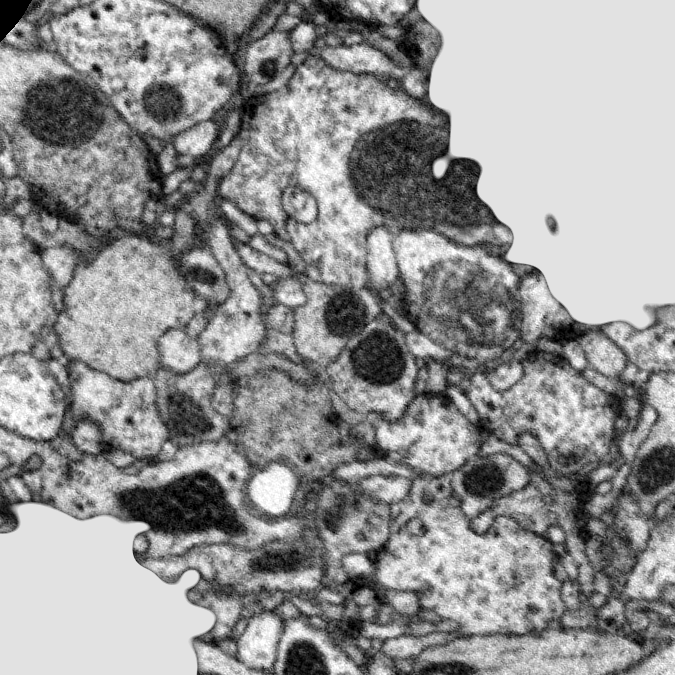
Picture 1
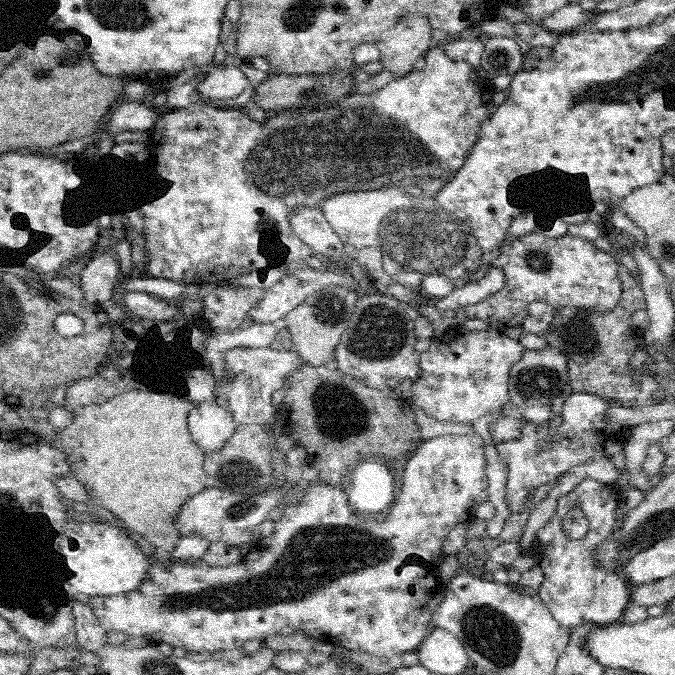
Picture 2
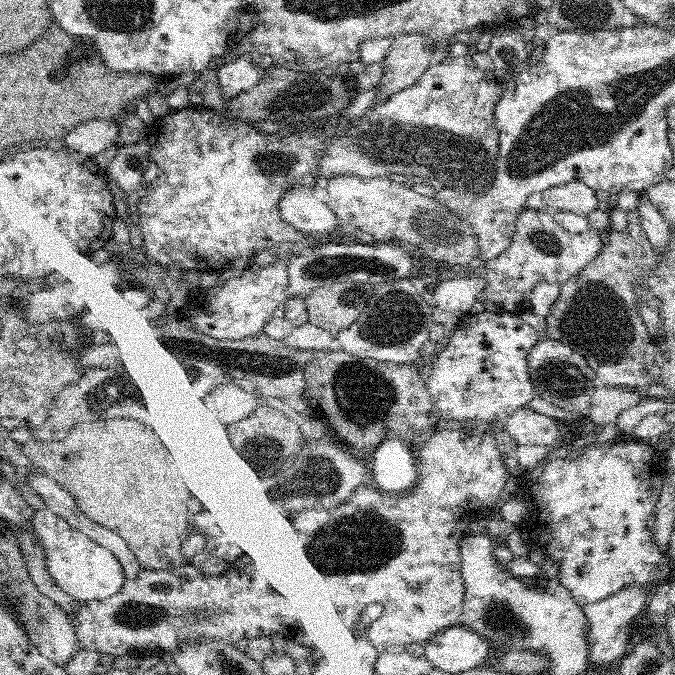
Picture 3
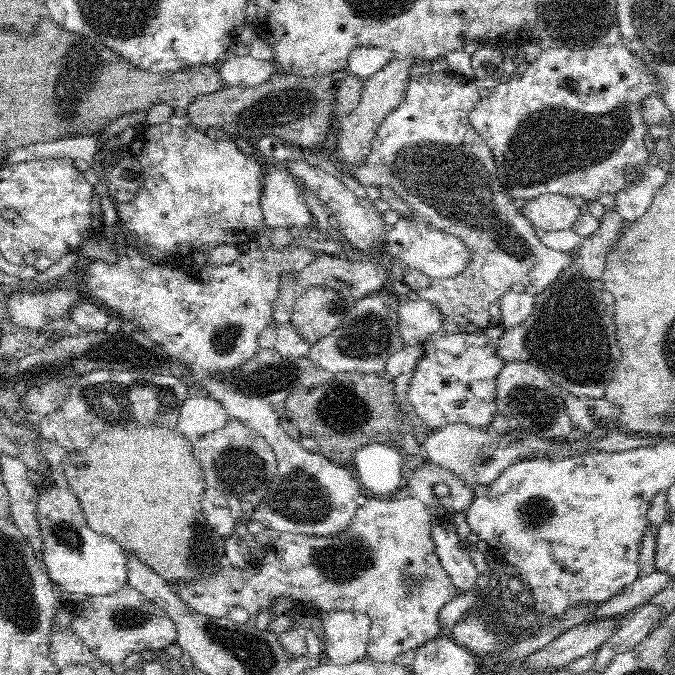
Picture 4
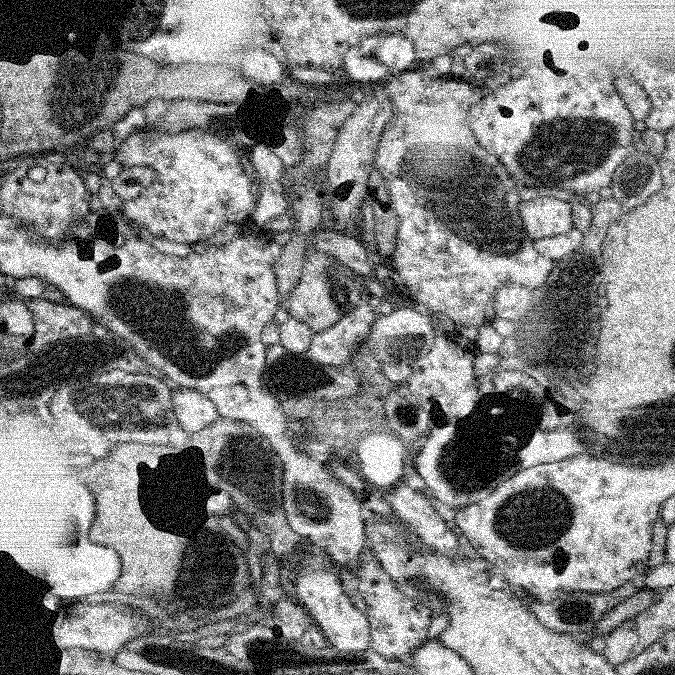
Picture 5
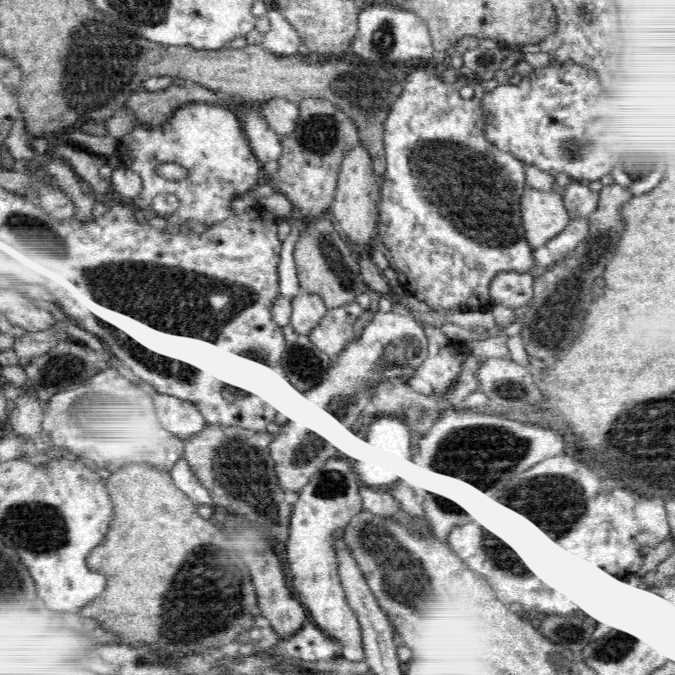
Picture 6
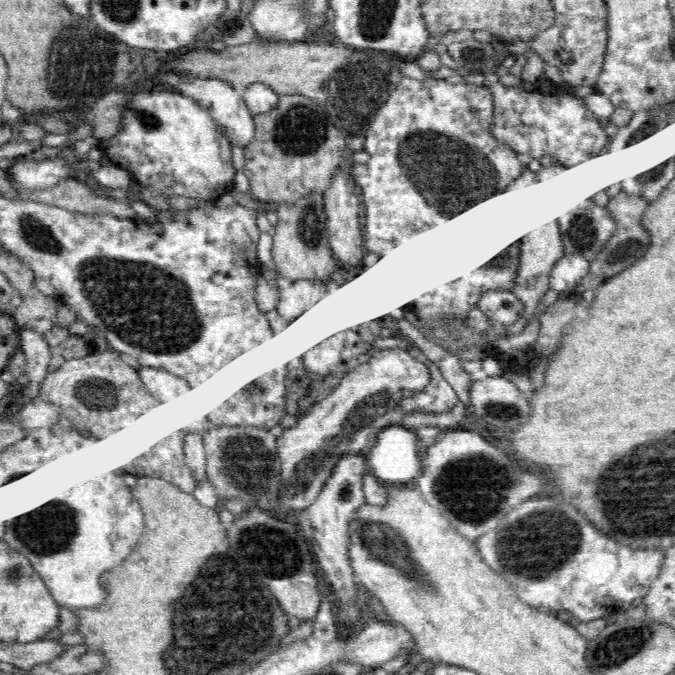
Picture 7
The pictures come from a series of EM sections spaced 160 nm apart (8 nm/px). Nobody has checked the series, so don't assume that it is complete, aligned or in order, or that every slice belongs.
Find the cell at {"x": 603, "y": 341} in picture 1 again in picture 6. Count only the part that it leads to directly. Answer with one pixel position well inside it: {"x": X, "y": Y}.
{"x": 544, "y": 214}

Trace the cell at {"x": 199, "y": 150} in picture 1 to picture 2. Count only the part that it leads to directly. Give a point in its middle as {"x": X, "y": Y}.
{"x": 97, "y": 281}

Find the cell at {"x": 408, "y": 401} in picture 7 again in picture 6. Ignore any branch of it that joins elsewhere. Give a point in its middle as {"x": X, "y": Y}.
{"x": 445, "y": 360}

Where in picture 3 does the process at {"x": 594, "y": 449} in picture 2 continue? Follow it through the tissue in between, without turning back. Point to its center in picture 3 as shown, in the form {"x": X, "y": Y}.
{"x": 531, "y": 429}

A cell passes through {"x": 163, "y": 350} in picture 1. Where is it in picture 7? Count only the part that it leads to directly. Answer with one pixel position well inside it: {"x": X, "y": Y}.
{"x": 173, "y": 391}

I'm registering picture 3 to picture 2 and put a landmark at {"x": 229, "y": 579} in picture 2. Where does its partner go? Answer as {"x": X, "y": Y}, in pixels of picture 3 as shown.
{"x": 215, "y": 589}

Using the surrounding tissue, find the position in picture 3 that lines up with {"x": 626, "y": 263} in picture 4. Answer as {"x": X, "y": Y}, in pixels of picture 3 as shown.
{"x": 642, "y": 252}

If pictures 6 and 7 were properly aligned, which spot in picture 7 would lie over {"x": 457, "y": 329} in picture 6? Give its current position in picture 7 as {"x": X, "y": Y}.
{"x": 465, "y": 353}

